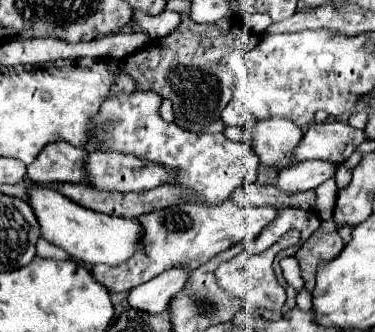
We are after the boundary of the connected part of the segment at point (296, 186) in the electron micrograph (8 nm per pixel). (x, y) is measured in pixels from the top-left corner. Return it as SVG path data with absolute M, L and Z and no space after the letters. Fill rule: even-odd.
M308 160L302 164L292 164L278 174L276 188L282 192L304 192L314 190L328 178L336 174L336 166L324 160Z

